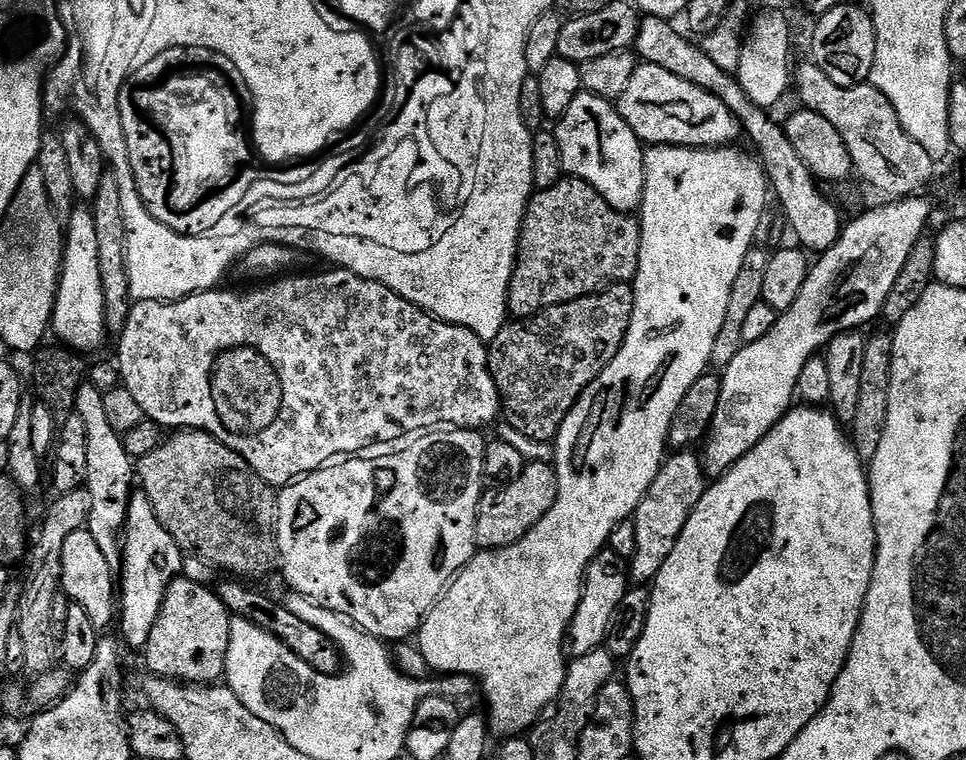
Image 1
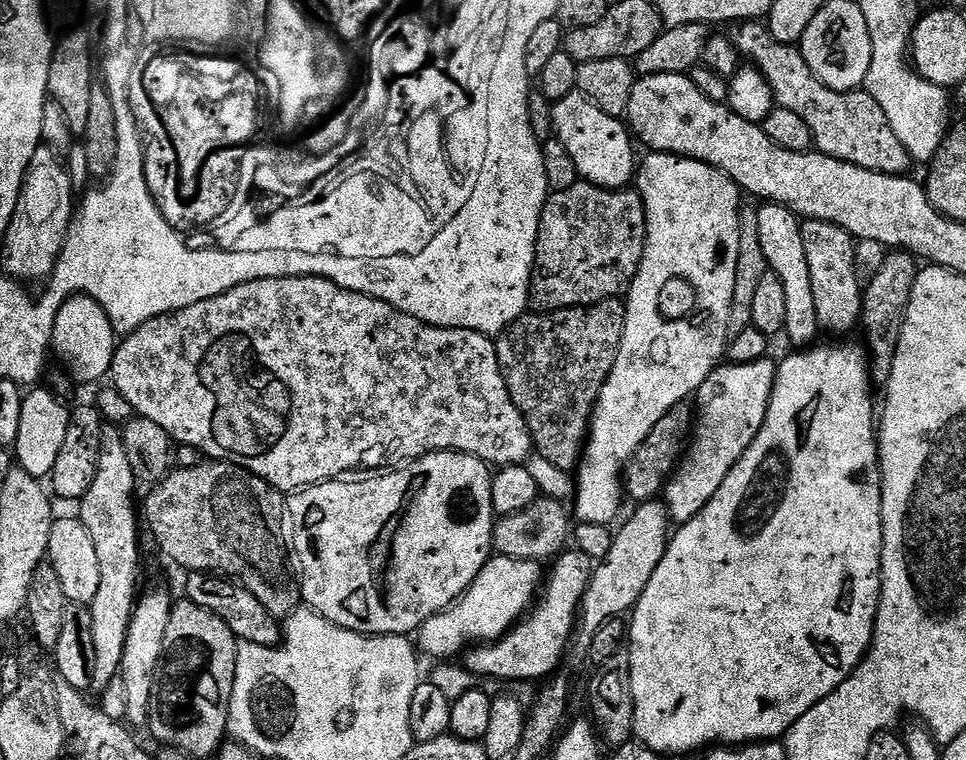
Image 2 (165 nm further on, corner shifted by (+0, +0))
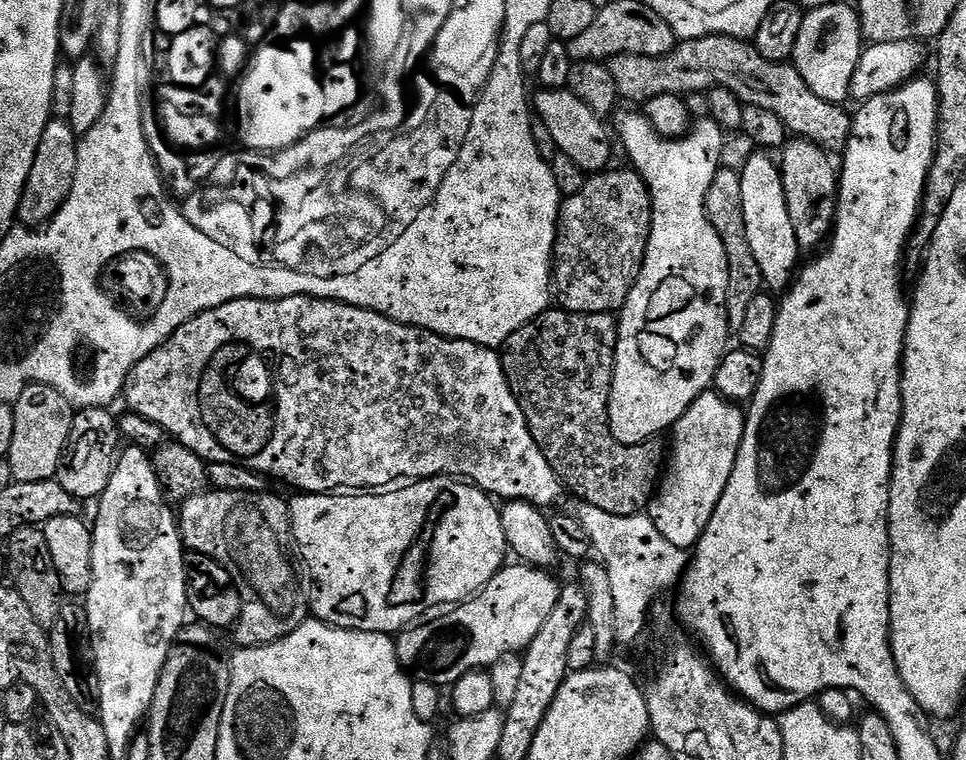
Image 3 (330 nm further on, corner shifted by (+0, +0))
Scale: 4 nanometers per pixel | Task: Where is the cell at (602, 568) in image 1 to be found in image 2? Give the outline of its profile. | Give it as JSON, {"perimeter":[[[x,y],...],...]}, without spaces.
{"perimeter":[[[565,550],[555,557],[552,566],[549,572],[547,569],[546,579],[523,622],[517,623],[498,641],[484,642],[467,649],[462,664],[477,678],[497,682],[543,681],[548,678],[543,676],[550,675],[563,662],[564,655],[569,655],[580,615],[580,603],[590,586],[594,561],[581,552]]]}

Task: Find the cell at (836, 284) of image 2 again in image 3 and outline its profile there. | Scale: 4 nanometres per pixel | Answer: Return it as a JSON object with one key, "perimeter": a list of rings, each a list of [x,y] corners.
{"perimeter":[[[803,138],[789,139],[778,156],[782,186],[786,190],[786,204],[790,210],[790,220],[794,222],[795,233],[801,246],[808,244],[827,245],[833,228],[836,227],[836,210],[840,199],[840,169],[842,160],[837,153],[829,152],[820,144]]]}

